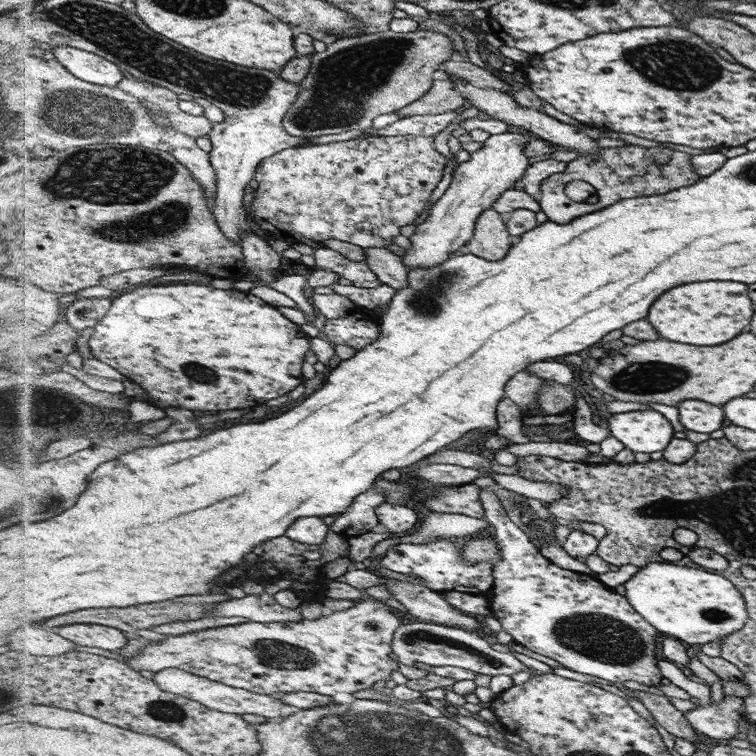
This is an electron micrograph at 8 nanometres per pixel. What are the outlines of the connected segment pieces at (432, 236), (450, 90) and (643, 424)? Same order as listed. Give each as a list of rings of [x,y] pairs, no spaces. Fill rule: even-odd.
[[[519,129],[490,135],[480,150],[471,153],[468,161],[462,162],[454,170],[452,181],[433,204],[429,217],[416,225],[414,234],[409,237],[412,248],[406,250],[402,258],[408,270],[433,268],[450,259],[454,252],[460,250],[475,234],[476,221],[485,210],[491,208],[496,200],[508,189],[514,188],[516,181],[522,180],[530,161],[525,152],[533,136]]]
[[[435,76],[432,86],[420,97],[395,113],[400,118],[426,114],[444,114],[464,105],[464,98],[456,92],[450,80]]]
[[[654,410],[617,413],[609,418],[610,434],[636,452],[664,450],[674,438],[670,422]]]

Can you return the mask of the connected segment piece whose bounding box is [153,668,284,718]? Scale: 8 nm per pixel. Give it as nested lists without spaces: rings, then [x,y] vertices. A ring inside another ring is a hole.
[[[167,668],[162,672],[154,673],[156,682],[164,690],[180,694],[184,697],[196,699],[203,702],[204,705],[214,709],[221,710],[225,713],[236,714],[259,714],[267,718],[278,718],[282,716],[284,702],[280,697],[258,693],[245,688],[238,688],[202,675],[194,674],[181,668]]]

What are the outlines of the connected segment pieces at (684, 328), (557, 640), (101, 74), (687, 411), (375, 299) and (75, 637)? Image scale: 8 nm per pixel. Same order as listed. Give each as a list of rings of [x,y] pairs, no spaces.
[[[720,280],[720,282],[692,282],[688,286],[678,286],[676,290],[668,290],[668,294],[664,294],[664,298],[660,298],[656,306],[652,306],[652,314],[648,314],[648,320],[652,322],[652,326],[656,326],[656,330],[660,330],[660,334],[664,334],[664,338],[672,342],[684,342],[694,346],[716,346],[736,338],[750,324],[752,314],[754,306],[750,302],[746,284]]]
[[[498,486],[480,488],[480,503],[484,509],[484,520],[496,530],[496,540],[503,554],[503,560],[494,566],[495,584],[491,592],[495,596],[489,603],[492,614],[498,618],[503,630],[508,632],[516,643],[536,654],[548,656],[570,670],[610,682],[623,683],[626,680],[634,680],[648,686],[660,686],[663,676],[656,665],[656,627],[635,610],[625,595],[616,593],[614,588],[594,580],[593,576],[560,568],[547,559],[542,551],[536,549],[528,536],[510,520],[495,494],[496,487]]]
[[[52,46],[46,52],[55,54],[69,72],[88,82],[118,87],[127,75],[118,66],[118,61],[112,62],[108,58],[72,46]]]
[[[688,400],[688,402],[680,402],[678,410],[680,410],[679,420],[688,430],[710,434],[722,428],[724,414],[718,406],[700,400]]]
[[[339,283],[329,287],[334,293],[348,298],[356,307],[366,310],[366,312],[374,312],[375,308],[388,305],[396,292],[386,284],[370,289],[356,287],[354,284],[347,286]]]
[[[69,624],[55,629],[77,645],[95,646],[104,650],[120,650],[130,642],[123,630],[101,624]]]

